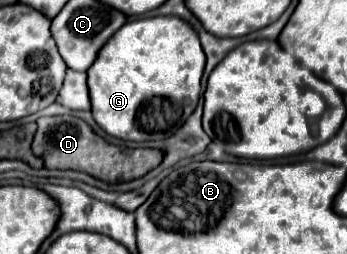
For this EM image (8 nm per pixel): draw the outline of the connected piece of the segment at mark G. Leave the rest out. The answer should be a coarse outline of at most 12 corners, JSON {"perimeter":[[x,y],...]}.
{"perimeter":[[177,16],[123,24],[89,68],[113,138],[175,134],[205,54]]}

